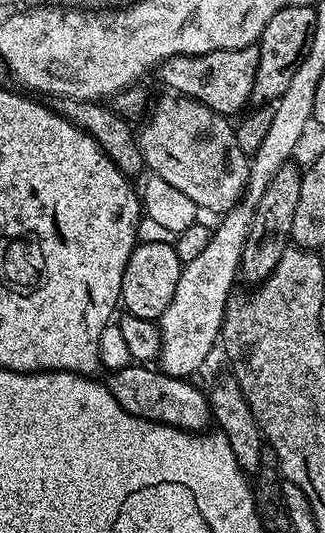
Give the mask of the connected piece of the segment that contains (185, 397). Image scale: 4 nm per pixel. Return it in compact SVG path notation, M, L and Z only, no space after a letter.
M131 367L119 369L105 377L107 390L121 403L129 415L146 421L157 421L160 425L172 425L185 433L203 433L206 425L212 424L211 403L206 392L203 393L190 380L171 377L155 367Z

